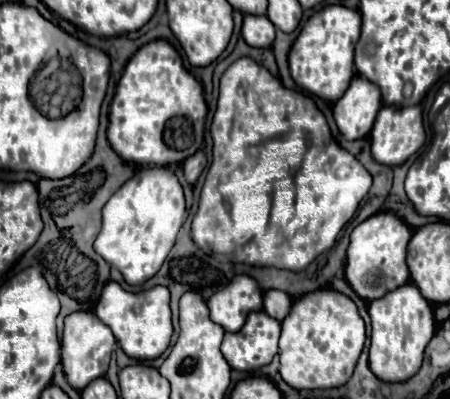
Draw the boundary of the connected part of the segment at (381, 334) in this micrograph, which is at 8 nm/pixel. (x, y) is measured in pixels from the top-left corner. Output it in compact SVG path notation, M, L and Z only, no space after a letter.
M406 283L384 297L374 299L368 307L372 319L370 335L370 369L372 373L390 383L402 383L414 377L422 365L424 349L434 335L434 313L432 305L420 295L414 283Z

